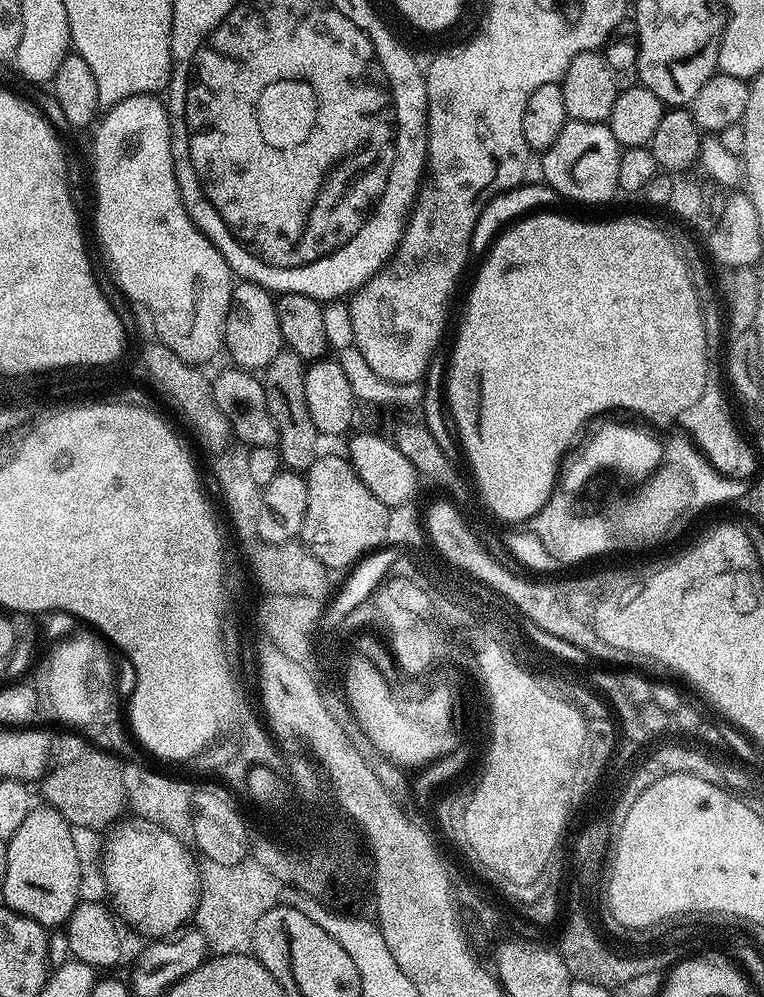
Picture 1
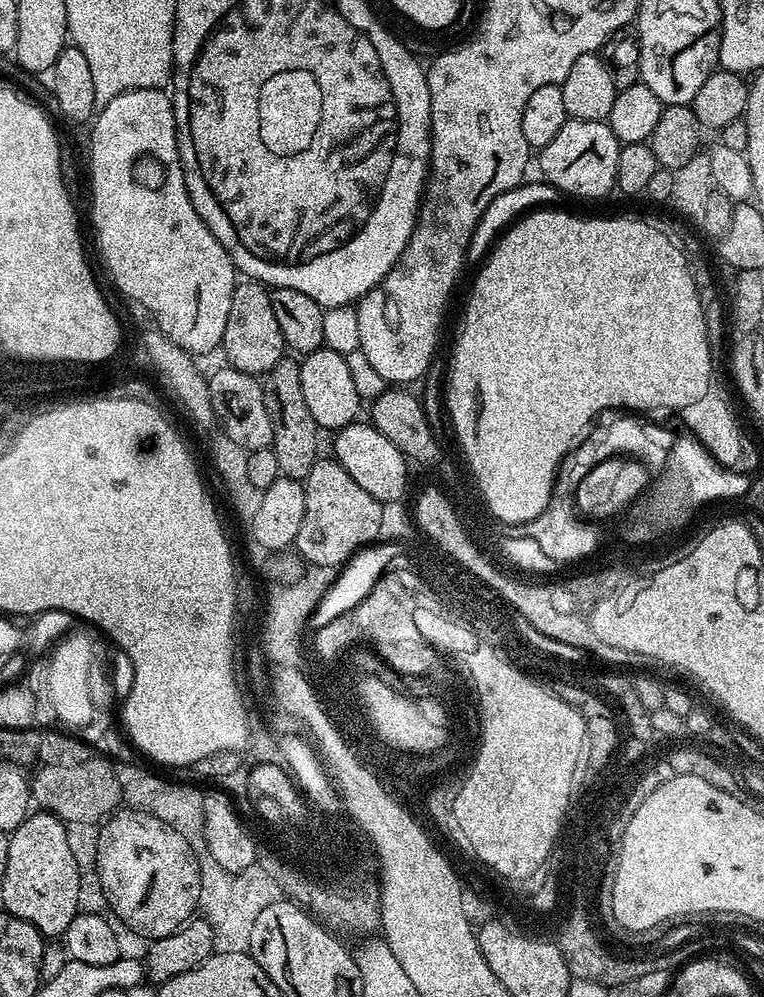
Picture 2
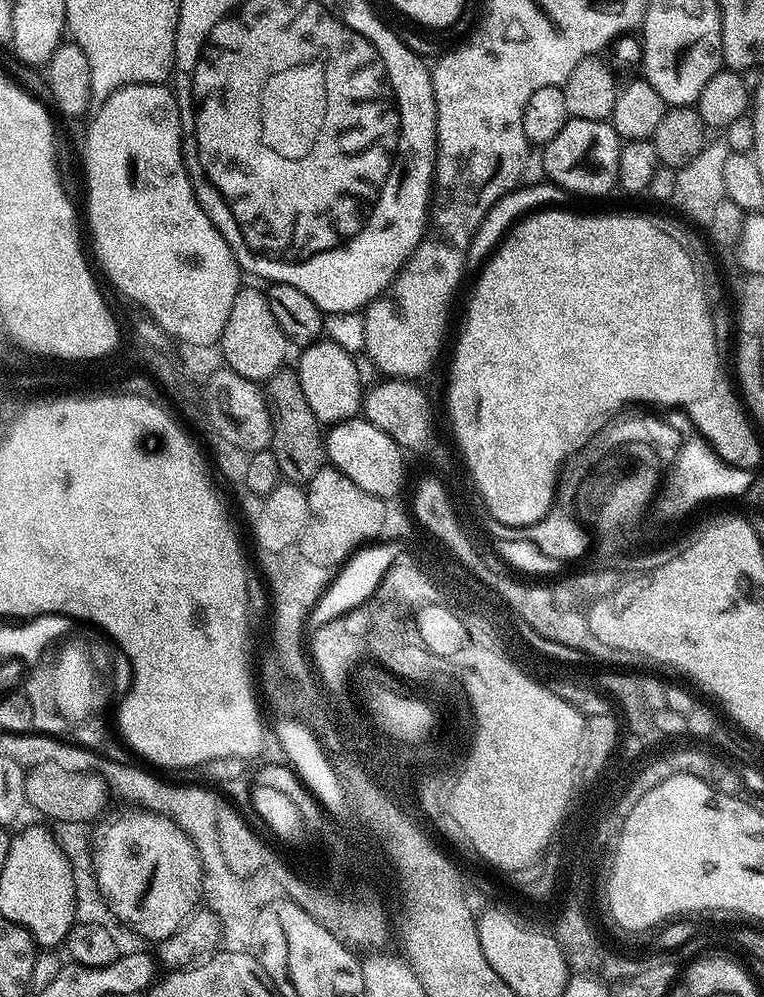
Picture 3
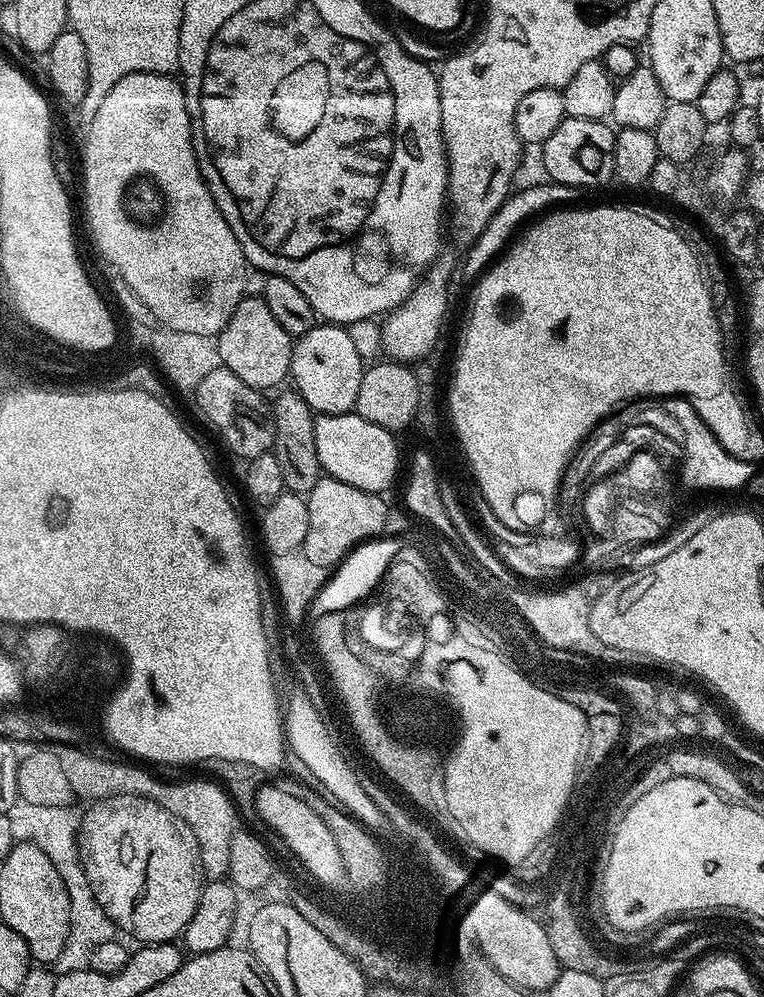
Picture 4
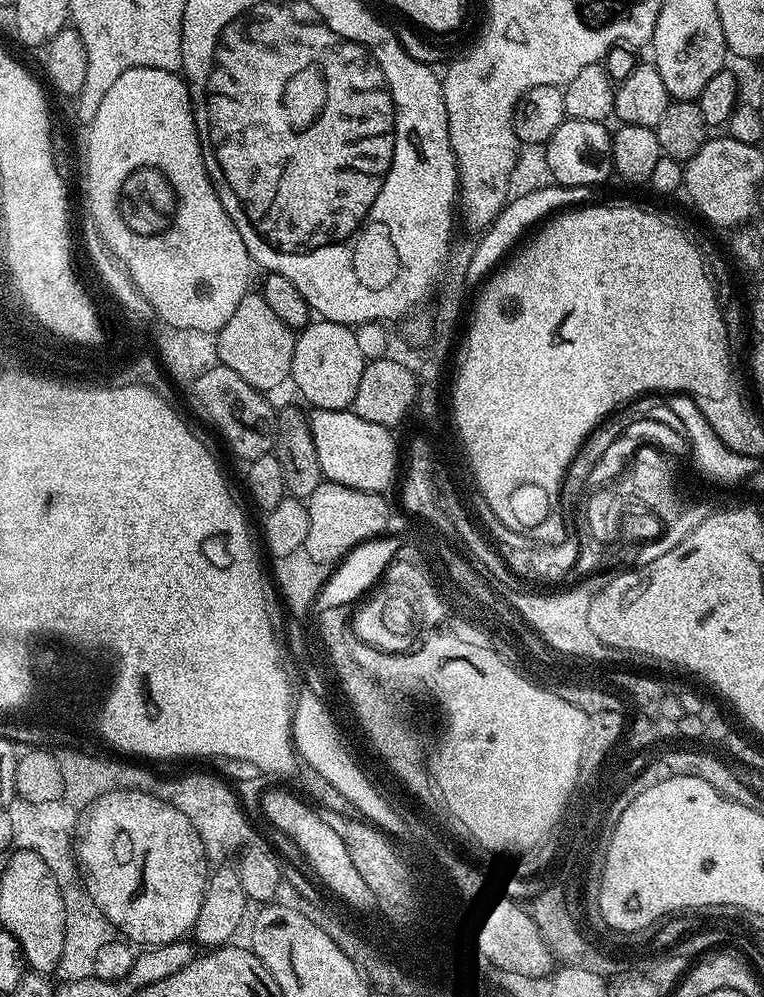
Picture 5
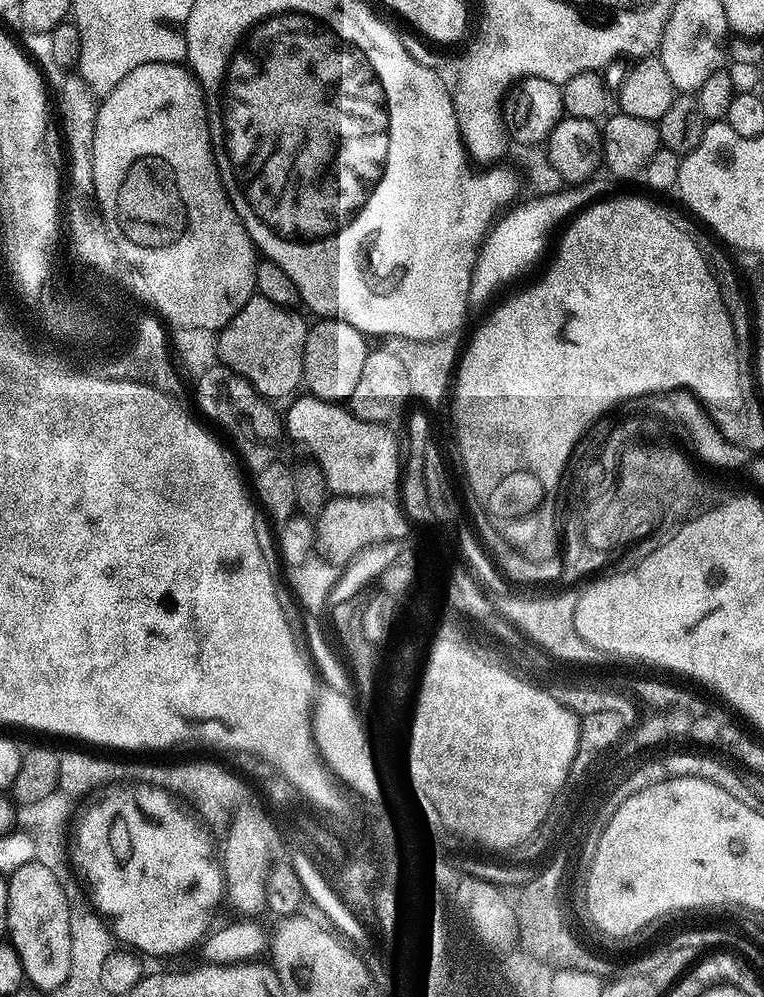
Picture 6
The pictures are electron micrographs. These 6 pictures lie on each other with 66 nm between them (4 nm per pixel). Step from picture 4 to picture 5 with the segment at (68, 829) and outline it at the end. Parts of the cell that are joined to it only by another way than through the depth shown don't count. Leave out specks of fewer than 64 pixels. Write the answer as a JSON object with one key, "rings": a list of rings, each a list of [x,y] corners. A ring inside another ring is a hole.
{"rings":[[[62,798],[50,802],[26,802],[14,799],[8,803],[10,823],[14,829],[13,845],[25,852],[38,854],[46,866],[60,883],[62,906],[64,907],[64,949],[58,969],[61,981],[82,980],[92,976],[94,958],[98,958],[98,950],[106,946],[114,938],[112,924],[102,914],[99,906],[90,898],[87,888],[82,883],[80,870],[74,855],[74,833],[78,819],[77,809],[71,808]]]}

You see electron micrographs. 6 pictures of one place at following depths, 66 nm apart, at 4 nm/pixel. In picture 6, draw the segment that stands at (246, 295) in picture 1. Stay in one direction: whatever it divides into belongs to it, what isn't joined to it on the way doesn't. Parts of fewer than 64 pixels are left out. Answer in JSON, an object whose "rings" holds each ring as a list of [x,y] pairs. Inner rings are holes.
{"rings":[[[253,294],[227,326],[219,329],[215,344],[215,351],[220,352],[219,363],[233,368],[269,401],[276,402],[279,396],[291,397],[304,379],[304,343],[310,327],[309,321],[304,321],[298,313],[274,306],[274,302]]]}

